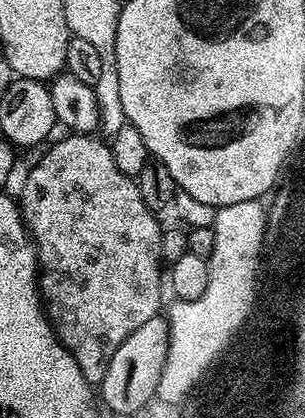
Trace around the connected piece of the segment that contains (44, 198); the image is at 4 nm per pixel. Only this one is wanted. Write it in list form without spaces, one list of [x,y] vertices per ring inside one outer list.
[[[66,134],[63,140],[55,139],[45,149],[46,153],[38,160],[38,165],[26,176],[22,184],[22,200],[20,196],[20,211],[22,220],[26,224],[26,231],[30,233],[30,239],[34,242],[34,250],[38,253],[38,291],[45,301],[46,314],[50,318],[50,325],[58,336],[58,341],[76,358],[76,366],[80,366],[80,372],[92,386],[101,385],[104,374],[108,370],[108,362],[112,362],[112,354],[136,330],[136,326],[144,326],[148,318],[159,315],[162,304],[162,288],[164,292],[164,261],[162,259],[162,234],[163,225],[158,225],[159,217],[147,206],[144,198],[140,198],[137,179],[126,176],[120,170],[116,170],[116,162],[110,153],[109,143],[102,144],[90,134]]]

